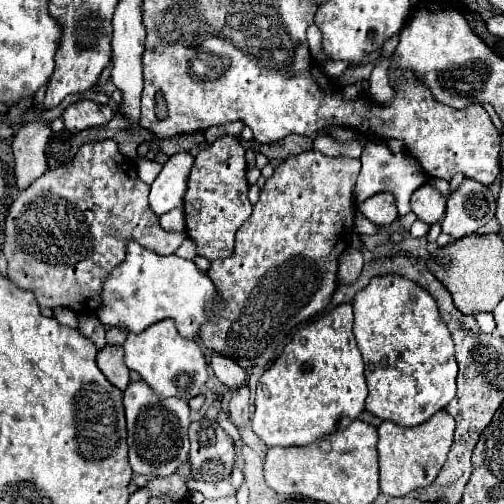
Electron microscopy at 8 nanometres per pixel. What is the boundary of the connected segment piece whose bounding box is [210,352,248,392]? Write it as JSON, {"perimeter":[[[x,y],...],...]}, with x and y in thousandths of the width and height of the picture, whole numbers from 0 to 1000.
{"perimeter":[[[421,698],[421,718],[417,718],[425,742],[433,746],[433,754],[456,770],[460,778],[468,778],[472,770],[492,762],[492,742],[480,726],[472,726],[464,714],[452,714],[448,706],[437,706],[429,698]]]}

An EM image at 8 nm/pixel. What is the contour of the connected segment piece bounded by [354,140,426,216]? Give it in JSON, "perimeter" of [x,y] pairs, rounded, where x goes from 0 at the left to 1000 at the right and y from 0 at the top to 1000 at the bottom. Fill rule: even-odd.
{"perimeter":[[[754,278],[726,286],[726,294],[714,310],[714,321],[718,321],[718,337],[710,345],[706,373],[702,373],[706,401],[714,405],[730,389],[742,389],[742,385],[754,385],[754,381],[774,381],[786,393],[786,405],[794,413],[794,429],[810,425],[813,421],[813,389],[845,361],[841,337],[833,333],[833,321],[825,321],[825,313],[813,310],[810,302],[790,302],[790,306],[774,302],[770,290]]]}

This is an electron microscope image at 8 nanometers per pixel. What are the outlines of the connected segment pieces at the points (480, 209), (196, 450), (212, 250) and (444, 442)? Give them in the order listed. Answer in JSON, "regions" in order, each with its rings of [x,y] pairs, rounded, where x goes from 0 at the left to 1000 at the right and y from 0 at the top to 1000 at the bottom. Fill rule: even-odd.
{"regions":[[[[925,353],[917,369],[905,373],[889,393],[877,460],[905,476],[940,464],[980,433],[980,417],[984,397],[968,369]]],[[[413,829],[389,833],[377,841],[373,917],[393,952],[444,952],[464,925],[464,877],[433,837]]],[[[440,270],[389,306],[389,321],[373,353],[373,381],[365,389],[365,421],[369,460],[389,480],[397,508],[429,516],[460,504],[464,468],[500,421],[500,405],[492,397],[484,294],[464,270]]],[[[873,813],[825,849],[798,849],[778,837],[758,837],[750,845],[750,865],[754,972],[766,984],[806,984],[825,968],[853,964],[873,940],[901,877],[901,833],[885,813]]]]}

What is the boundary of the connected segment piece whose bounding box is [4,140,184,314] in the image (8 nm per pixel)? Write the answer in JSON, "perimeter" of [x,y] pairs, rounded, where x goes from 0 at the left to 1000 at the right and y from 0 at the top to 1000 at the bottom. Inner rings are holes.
{"perimeter":[[[202,278],[202,282],[179,282],[179,286],[167,286],[155,306],[147,310],[147,317],[131,329],[115,329],[115,333],[103,333],[95,337],[91,345],[83,345],[56,377],[40,381],[32,389],[32,397],[24,401],[20,409],[20,421],[12,429],[12,440],[8,440],[8,504],[12,504],[12,516],[16,516],[16,552],[44,575],[63,575],[67,587],[71,587],[71,599],[75,607],[83,611],[115,611],[115,607],[127,607],[127,611],[139,611],[147,619],[167,619],[167,623],[190,623],[190,615],[198,611],[202,603],[202,567],[206,567],[206,556],[210,548],[246,516],[246,504],[250,504],[250,488],[258,476],[270,476],[274,484],[282,484],[286,492],[294,492],[298,500],[313,500],[317,508],[333,508],[333,504],[345,504],[349,492],[361,484],[365,468],[361,464],[349,464],[349,460],[329,460],[321,456],[317,440],[313,440],[313,429],[298,417],[298,405],[294,405],[294,385],[298,385],[298,369],[278,361],[274,345],[270,345],[270,321],[258,317],[258,313],[246,313],[238,302],[234,302],[234,286],[226,278]]]}

